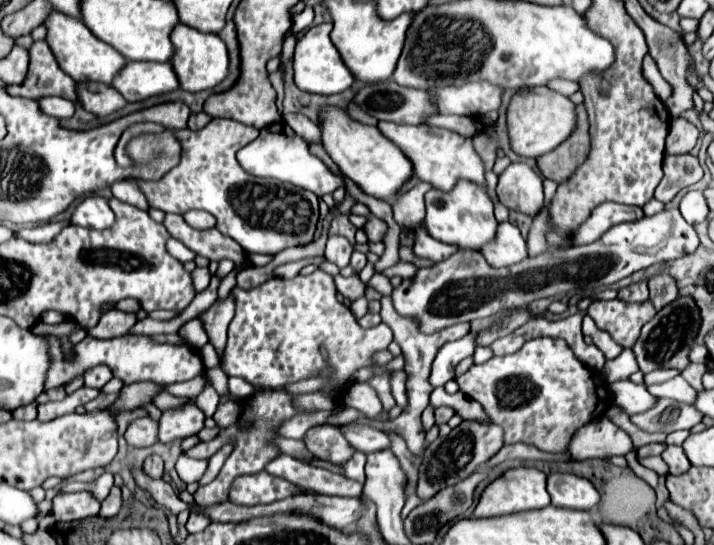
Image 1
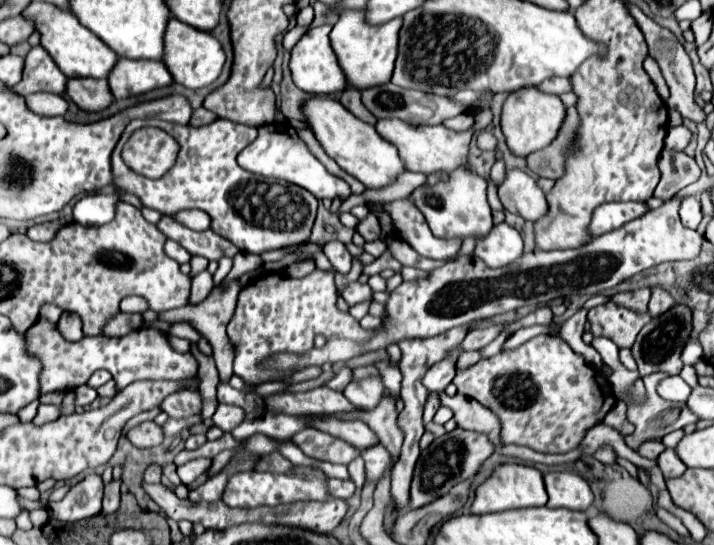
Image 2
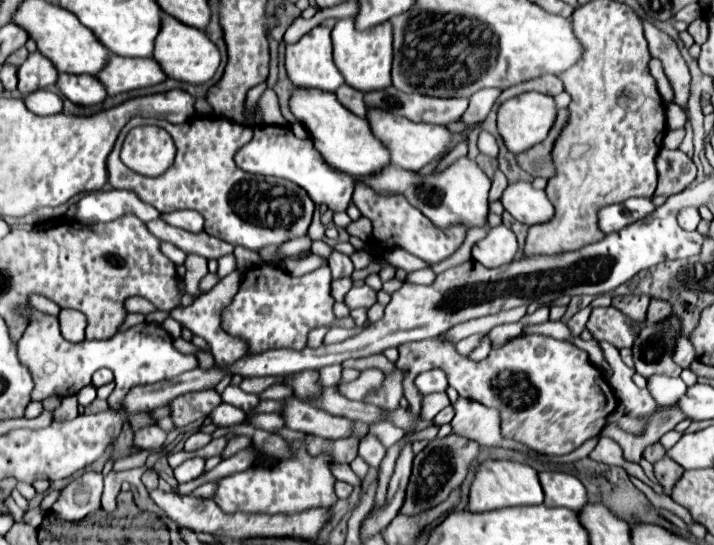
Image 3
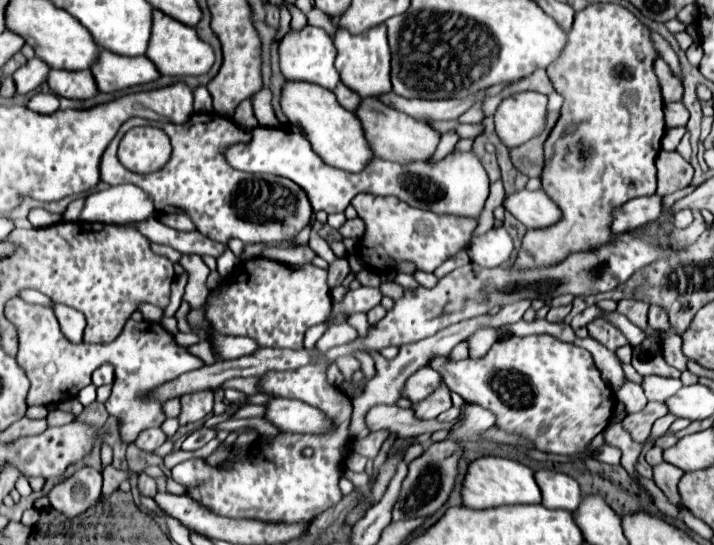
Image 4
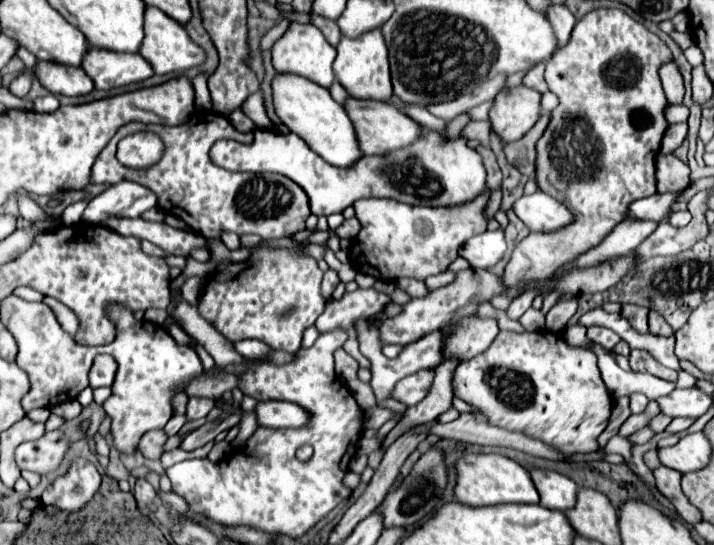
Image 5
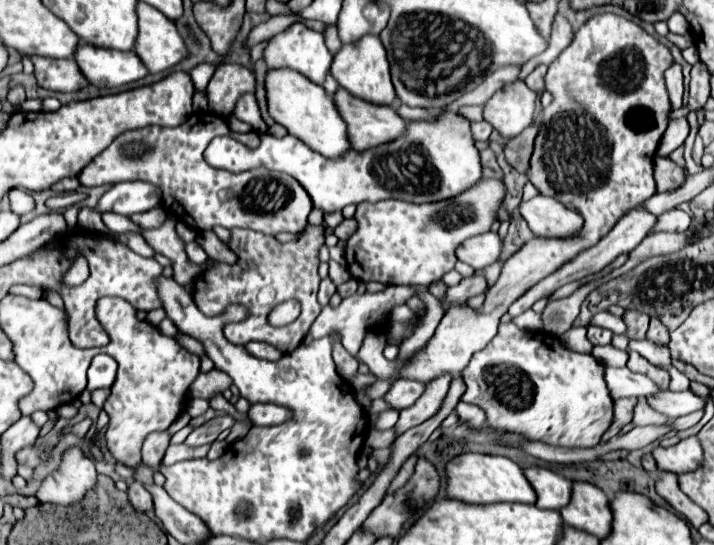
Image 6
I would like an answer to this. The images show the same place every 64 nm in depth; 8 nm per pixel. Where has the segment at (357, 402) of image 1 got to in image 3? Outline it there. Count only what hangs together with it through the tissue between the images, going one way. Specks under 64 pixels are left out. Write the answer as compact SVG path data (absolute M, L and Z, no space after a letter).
M370 368L370 370L364 370L354 382L338 386L338 390L350 400L364 400L374 388L380 388L382 382L384 382L384 374L376 368Z

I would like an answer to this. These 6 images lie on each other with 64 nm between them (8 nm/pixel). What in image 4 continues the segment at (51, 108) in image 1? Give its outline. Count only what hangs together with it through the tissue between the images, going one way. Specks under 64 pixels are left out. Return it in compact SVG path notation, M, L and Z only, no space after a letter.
M38 92L28 100L27 107L34 112L38 112L38 114L52 114L60 108L60 100L52 92L48 92L48 94Z

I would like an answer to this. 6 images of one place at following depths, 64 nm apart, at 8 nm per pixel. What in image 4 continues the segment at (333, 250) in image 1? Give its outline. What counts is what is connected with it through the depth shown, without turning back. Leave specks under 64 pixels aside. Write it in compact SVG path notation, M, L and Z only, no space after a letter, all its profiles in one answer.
M336 258L336 260L330 264L330 268L328 268L328 286L332 288L332 286L340 284L348 274L350 274L350 264L348 264L348 260L346 260L346 258Z

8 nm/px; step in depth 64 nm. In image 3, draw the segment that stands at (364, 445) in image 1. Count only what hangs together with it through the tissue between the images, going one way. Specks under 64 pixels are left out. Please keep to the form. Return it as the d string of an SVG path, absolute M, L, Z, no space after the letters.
M288 404L288 412L282 412L290 430L322 438L350 438L354 434L354 420L308 408L308 404Z

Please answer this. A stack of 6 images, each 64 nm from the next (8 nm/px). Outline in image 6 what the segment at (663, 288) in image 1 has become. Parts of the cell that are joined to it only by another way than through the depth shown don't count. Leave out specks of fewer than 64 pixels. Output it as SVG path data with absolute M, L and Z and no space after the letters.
M652 316L652 318L650 318L650 328L648 328L646 338L652 340L652 342L658 342L658 344L668 344L670 332L668 332L668 328L666 328L656 316Z

